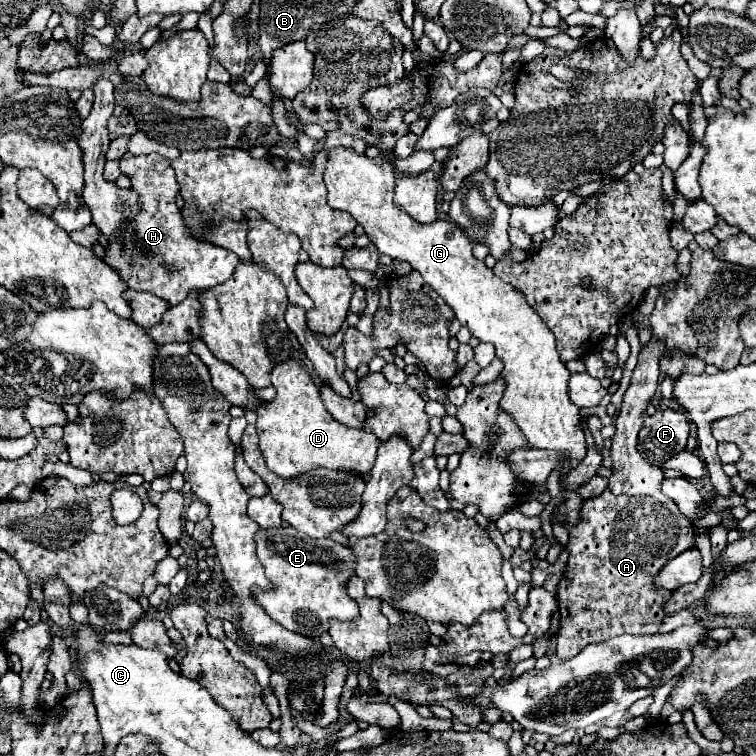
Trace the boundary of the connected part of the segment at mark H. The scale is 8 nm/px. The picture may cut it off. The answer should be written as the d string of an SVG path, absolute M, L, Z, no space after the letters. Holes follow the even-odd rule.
M124 154L118 162L122 172L132 178L132 188L138 192L142 212L136 214L136 218L124 228L126 238L122 232L120 240L108 240L104 262L118 270L118 274L128 282L130 288L148 290L168 300L172 306L180 304L192 288L208 290L226 282L234 274L240 260L236 254L224 248L216 248L214 244L200 244L198 240L192 240L192 236L188 236L184 220L180 216L180 208L174 204L180 188L174 178L170 160L160 154L138 158ZM164 266L176 266L178 272L170 274Z

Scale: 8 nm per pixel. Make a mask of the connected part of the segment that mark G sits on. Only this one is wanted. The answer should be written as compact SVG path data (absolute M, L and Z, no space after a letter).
M334 148L328 154L324 182L328 188L328 204L350 212L354 220L364 226L370 242L376 244L380 254L406 260L422 274L424 282L446 300L462 326L482 342L492 342L496 346L496 358L504 364L500 372L500 378L504 380L500 408L514 418L528 440L528 448L562 452L556 472L560 472L560 494L564 496L564 502L554 506L552 524L562 524L568 530L580 524L584 498L578 490L566 490L564 480L568 472L584 460L586 438L580 428L580 408L572 404L568 396L570 370L558 358L554 336L542 318L528 306L520 292L510 284L504 284L472 254L470 240L454 222L434 220L430 224L420 224L394 204L396 178L390 162L382 158L370 160L356 154L352 148Z

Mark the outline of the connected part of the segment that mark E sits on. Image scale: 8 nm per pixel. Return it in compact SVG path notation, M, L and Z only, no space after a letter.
M292 526L266 528L266 530L258 530L256 534L256 556L266 570L266 578L274 584L272 590L256 588L254 592L256 602L266 610L266 614L272 620L280 622L284 628L308 638L320 638L326 632L330 620L348 622L358 618L358 604L346 594L346 584L354 576L354 568L356 568L356 556L350 548L330 542L328 538L310 538L308 534L298 532Z

